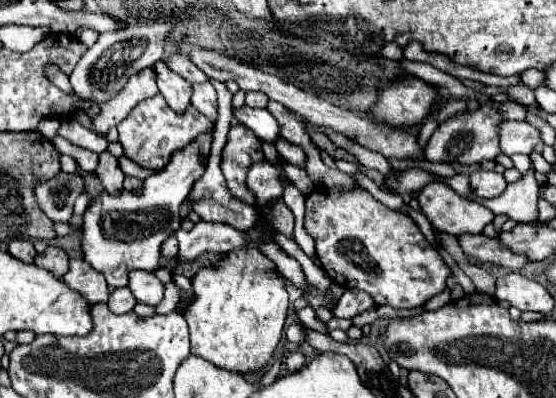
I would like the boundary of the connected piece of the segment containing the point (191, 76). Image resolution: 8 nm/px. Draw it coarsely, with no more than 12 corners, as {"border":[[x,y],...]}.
{"border":[[172,54],[166,66],[184,80],[208,82],[208,76],[182,54]]}

